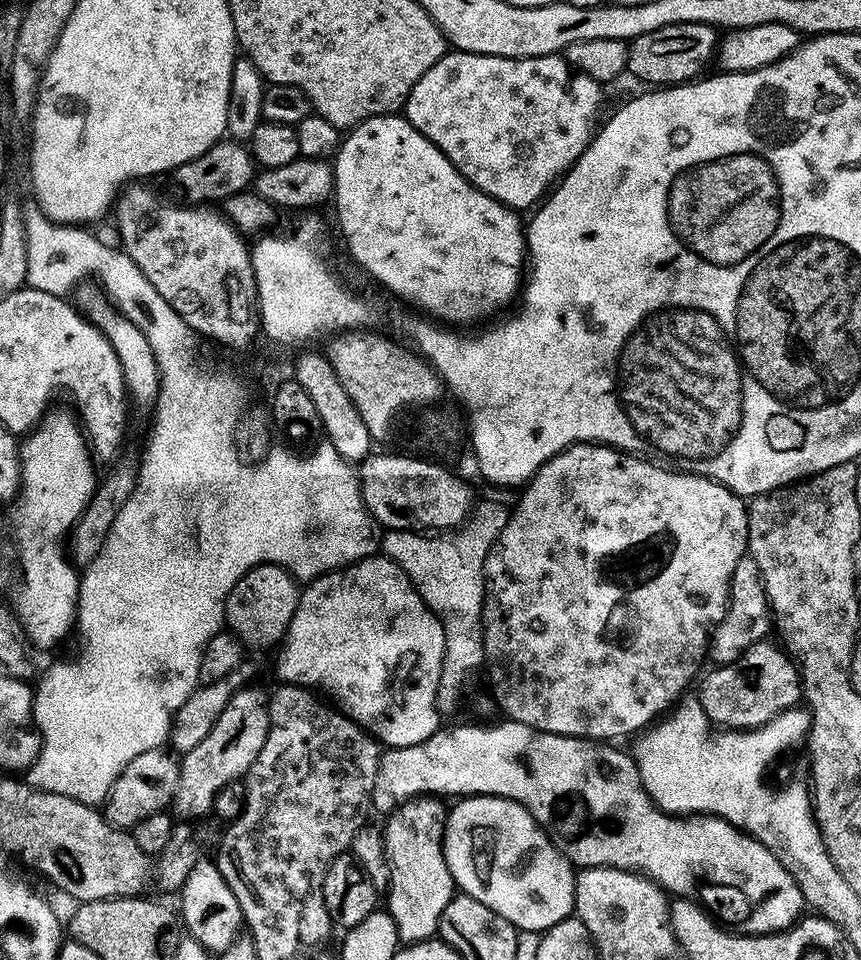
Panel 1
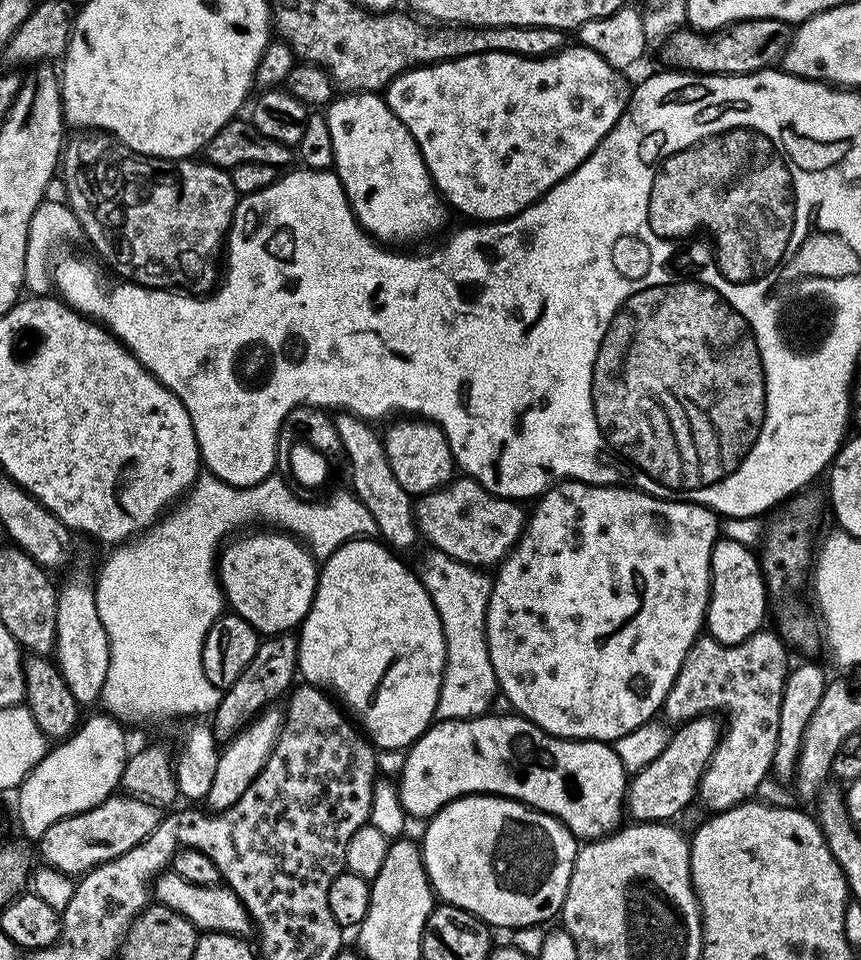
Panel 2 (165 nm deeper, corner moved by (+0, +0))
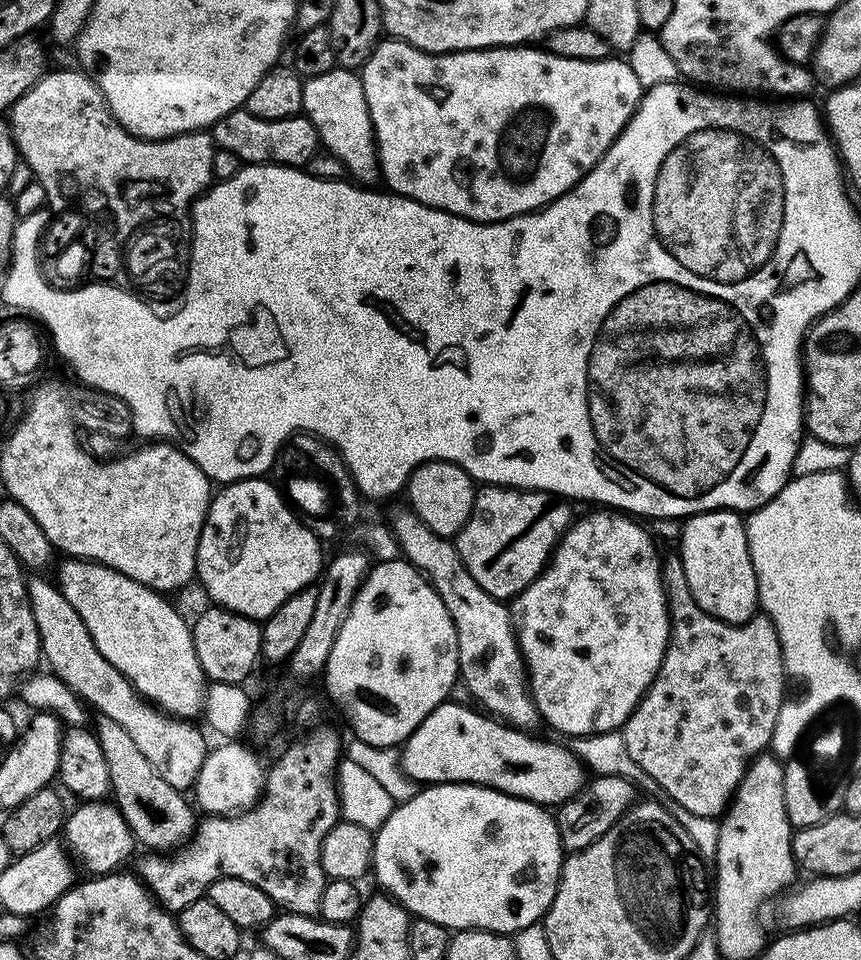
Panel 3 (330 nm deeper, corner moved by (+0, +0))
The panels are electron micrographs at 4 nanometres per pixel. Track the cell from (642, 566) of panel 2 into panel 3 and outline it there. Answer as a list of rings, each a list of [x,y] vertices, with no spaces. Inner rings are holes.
[[[592,510],[589,516],[584,516],[577,519],[564,531],[563,538],[557,544],[556,549],[553,550],[552,556],[548,559],[548,564],[540,571],[540,576],[534,578],[534,582],[530,582],[530,586],[526,586],[526,590],[522,590],[511,601],[510,611],[512,614],[512,622],[516,629],[516,641],[520,644],[520,652],[524,655],[524,666],[528,674],[528,691],[532,694],[532,701],[536,703],[536,709],[540,712],[541,721],[546,725],[549,724],[556,732],[565,732],[568,738],[579,736],[598,735],[601,732],[614,732],[623,729],[624,723],[630,718],[630,714],[638,706],[638,702],[646,694],[646,690],[654,682],[654,678],[658,674],[658,670],[662,666],[662,658],[666,654],[666,646],[668,645],[668,638],[672,635],[672,623],[668,621],[668,597],[664,594],[664,586],[662,583],[662,564],[658,559],[656,560],[656,544],[652,541],[652,536],[643,528],[639,519],[633,518],[631,515],[625,514],[619,510]]]

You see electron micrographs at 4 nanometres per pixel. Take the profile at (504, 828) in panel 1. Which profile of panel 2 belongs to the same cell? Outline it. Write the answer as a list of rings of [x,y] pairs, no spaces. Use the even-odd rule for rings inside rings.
[[[477,794],[475,796],[461,796],[459,800],[452,800],[444,808],[439,808],[427,821],[428,829],[424,832],[422,839],[422,855],[424,858],[424,873],[428,876],[428,881],[432,883],[433,893],[443,903],[453,904],[470,914],[474,914],[485,924],[493,929],[508,928],[515,930],[525,928],[531,924],[543,925],[544,920],[559,917],[560,908],[566,898],[566,886],[570,886],[570,874],[574,870],[576,861],[576,849],[578,841],[559,820],[548,816],[545,812],[537,812],[534,808],[529,808],[527,804],[521,804],[518,800],[509,800],[502,796],[490,796],[487,794]]]

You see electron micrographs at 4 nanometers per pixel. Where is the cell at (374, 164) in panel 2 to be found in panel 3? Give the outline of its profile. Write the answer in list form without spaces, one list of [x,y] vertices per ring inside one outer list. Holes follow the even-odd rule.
[[[337,66],[317,76],[309,75],[304,80],[303,115],[318,130],[325,149],[329,148],[350,171],[363,170],[364,139],[372,136],[372,120],[368,117],[364,91],[355,71]]]

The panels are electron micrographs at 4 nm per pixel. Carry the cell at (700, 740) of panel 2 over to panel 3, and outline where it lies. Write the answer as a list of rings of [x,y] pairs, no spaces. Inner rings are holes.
[[[593,775],[579,792],[575,792],[565,804],[559,805],[555,809],[554,819],[565,853],[580,852],[602,838],[610,826],[617,824],[624,813],[637,803],[636,786],[624,777]]]

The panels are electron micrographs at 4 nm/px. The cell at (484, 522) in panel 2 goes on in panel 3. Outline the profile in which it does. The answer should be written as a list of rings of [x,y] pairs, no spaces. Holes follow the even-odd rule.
[[[498,484],[481,487],[474,498],[474,506],[466,526],[454,538],[454,543],[466,570],[470,570],[470,578],[486,590],[495,600],[511,601],[534,578],[540,576],[540,571],[548,564],[548,559],[556,549],[564,531],[574,522],[573,505],[563,496],[555,496],[553,492],[534,492],[510,488]]]

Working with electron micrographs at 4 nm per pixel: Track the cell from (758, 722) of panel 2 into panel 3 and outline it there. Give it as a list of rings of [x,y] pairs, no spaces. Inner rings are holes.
[[[679,555],[663,557],[662,583],[668,597],[672,635],[668,638],[662,666],[624,723],[622,735],[627,753],[639,771],[643,775],[645,772],[665,792],[667,799],[686,806],[690,814],[716,818],[731,804],[748,765],[771,745],[780,707],[786,699],[782,642],[769,616],[757,614],[744,624],[728,624],[702,610],[690,594]]]

